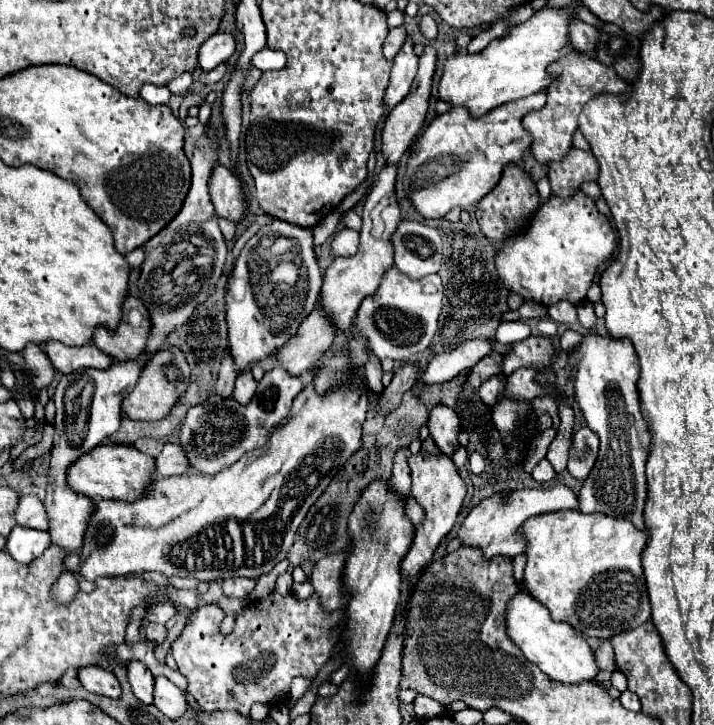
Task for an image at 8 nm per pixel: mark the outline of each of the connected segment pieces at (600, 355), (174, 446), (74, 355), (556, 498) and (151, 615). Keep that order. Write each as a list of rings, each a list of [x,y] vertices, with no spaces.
[[[594,333],[584,335],[584,341],[578,349],[570,355],[570,365],[576,367],[576,401],[584,413],[588,427],[600,437],[600,453],[594,469],[590,471],[588,479],[580,489],[580,511],[582,513],[606,513],[618,519],[632,521],[638,529],[646,529],[644,525],[644,505],[648,497],[646,485],[646,461],[650,455],[652,445],[652,431],[648,431],[648,421],[640,411],[640,393],[638,393],[638,379],[640,379],[640,361],[636,359],[636,351],[628,339],[612,339],[612,337],[598,337]]]
[[[166,443],[162,453],[156,457],[156,475],[170,477],[188,473],[188,457],[180,451],[178,443]]]
[[[48,341],[44,345],[46,355],[50,357],[52,365],[60,373],[72,373],[82,367],[94,367],[94,369],[108,369],[112,365],[110,357],[104,355],[96,345],[86,347],[68,347],[58,341]]]
[[[562,483],[548,489],[498,491],[470,509],[468,517],[464,519],[458,531],[458,539],[462,541],[462,545],[480,547],[486,557],[494,557],[494,555],[516,557],[524,553],[524,535],[520,535],[520,525],[524,525],[524,521],[530,517],[560,509],[578,509],[578,493]]]
[[[160,601],[148,607],[148,621],[152,623],[168,623],[170,619],[176,617],[176,607],[170,601]]]

